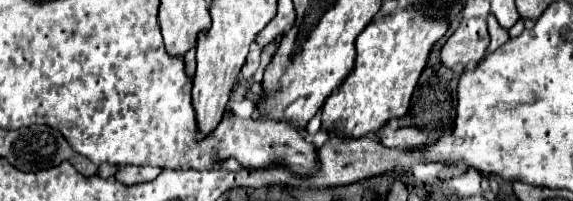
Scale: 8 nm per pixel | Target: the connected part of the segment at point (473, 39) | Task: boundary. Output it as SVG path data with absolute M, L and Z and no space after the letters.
M469 18L441 46L439 58L445 68L453 68L455 64L469 66L485 58L487 46L489 46L489 32L485 18Z

